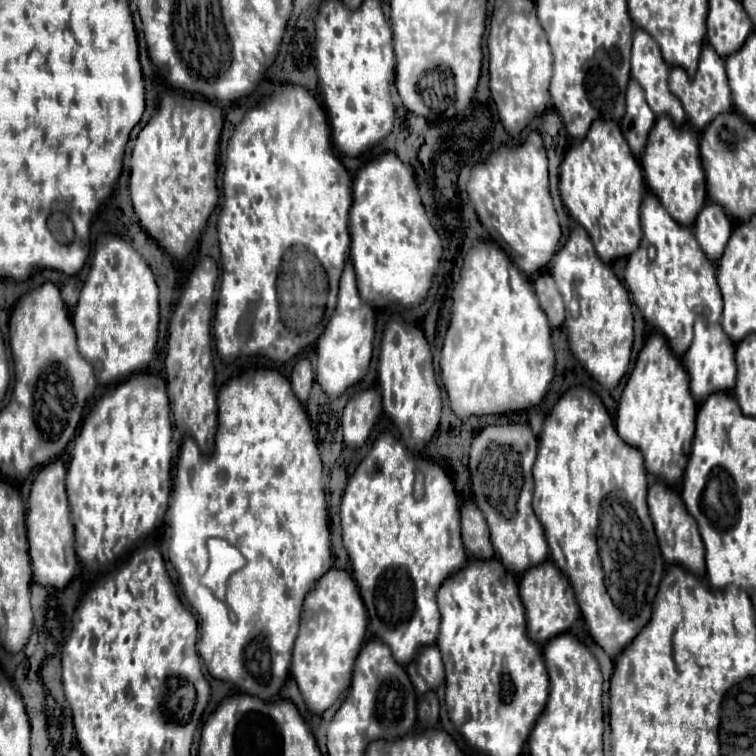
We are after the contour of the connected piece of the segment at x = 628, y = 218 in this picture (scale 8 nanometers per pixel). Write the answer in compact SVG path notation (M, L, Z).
M596 119L588 131L588 135L574 147L570 147L564 153L562 165L560 165L560 195L570 211L570 215L588 231L592 237L596 253L602 257L602 261L610 263L618 257L628 257L642 239L640 229L640 203L644 193L644 175L638 159L632 155L622 129L616 121L604 121Z

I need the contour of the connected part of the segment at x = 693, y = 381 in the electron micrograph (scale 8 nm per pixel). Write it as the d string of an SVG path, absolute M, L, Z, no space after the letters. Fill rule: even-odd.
M698 317L694 323L694 339L690 349L684 353L682 361L690 375L690 389L696 399L704 399L714 391L732 391L736 383L736 343L722 331L720 323L706 323Z

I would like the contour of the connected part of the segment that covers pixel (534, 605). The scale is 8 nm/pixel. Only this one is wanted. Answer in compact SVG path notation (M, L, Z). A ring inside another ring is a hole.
M546 559L546 563L542 563L542 567L530 567L530 571L526 571L526 575L522 575L520 597L526 607L528 635L538 645L544 645L546 639L550 639L562 631L568 631L570 625L580 615L570 581L566 579L566 575L562 575L562 571L558 571L558 567L554 567L554 561L550 561L550 559Z

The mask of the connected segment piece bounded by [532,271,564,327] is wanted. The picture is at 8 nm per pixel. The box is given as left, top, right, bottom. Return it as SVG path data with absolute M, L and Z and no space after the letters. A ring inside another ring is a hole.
M546 271L546 275L534 275L532 285L536 289L540 307L544 309L544 313L550 319L550 325L560 327L564 323L564 303L562 303L562 295L554 283L554 275L550 275L550 271Z

